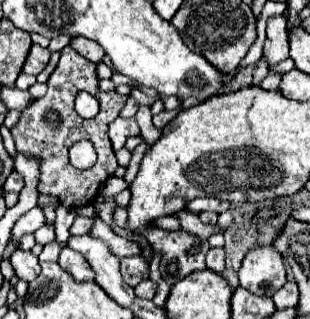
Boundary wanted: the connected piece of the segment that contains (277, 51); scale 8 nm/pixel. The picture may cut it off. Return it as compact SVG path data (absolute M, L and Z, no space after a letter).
M276 16L268 20L268 38L264 44L264 56L268 66L276 66L286 60L288 54L288 26L284 16Z

